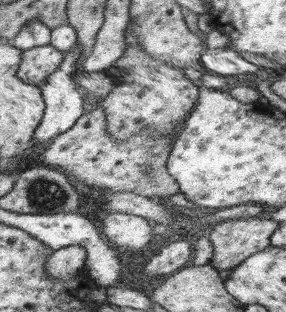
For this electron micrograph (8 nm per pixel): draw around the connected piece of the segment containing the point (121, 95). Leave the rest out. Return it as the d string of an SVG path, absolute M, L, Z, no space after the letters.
M132 25L124 29L124 50L106 70L112 80L111 91L104 97L101 108L106 121L106 132L115 141L126 141L142 129L150 129L154 137L168 135L177 127L181 119L189 113L197 99L198 87L185 79L183 70L168 66L162 61L148 56L136 42Z

